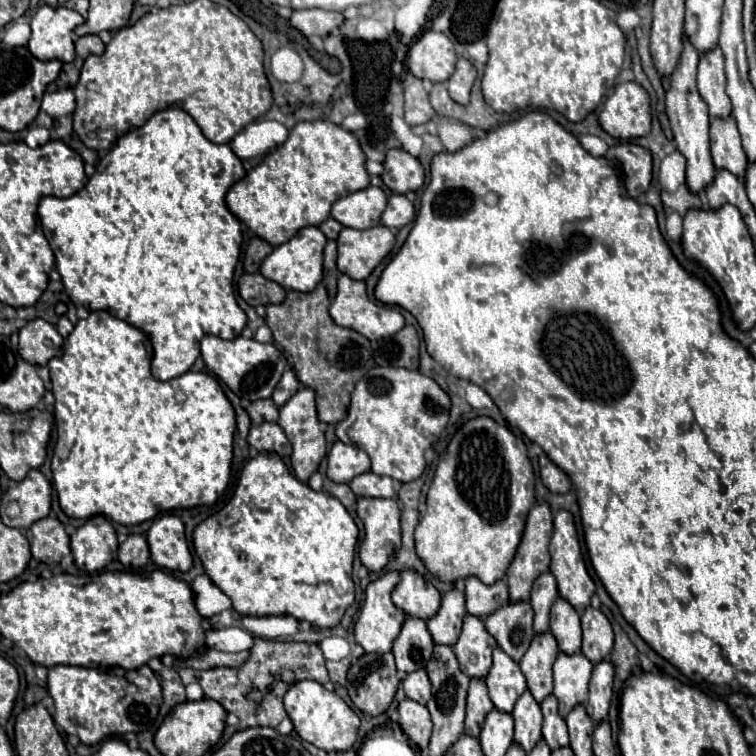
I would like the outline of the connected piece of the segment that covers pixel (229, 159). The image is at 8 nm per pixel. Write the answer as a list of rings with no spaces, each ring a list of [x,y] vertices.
[[[171,107],[171,109],[157,111],[143,127],[123,135],[117,141],[117,145],[97,163],[95,173],[89,177],[87,185],[81,191],[65,199],[49,195],[39,201],[39,219],[43,225],[43,233],[49,239],[49,245],[55,253],[55,267],[63,279],[65,291],[69,293],[71,301],[75,305],[85,305],[87,309],[93,309],[93,311],[101,311],[101,309],[109,311],[113,317],[123,319],[131,323],[133,327],[141,329],[151,339],[151,345],[153,345],[151,373],[159,381],[169,381],[191,369],[191,365],[199,357],[199,341],[203,339],[203,335],[221,335],[223,339],[235,339],[247,323],[247,317],[243,309],[237,305],[235,295],[233,295],[233,271],[239,261],[241,223],[225,205],[225,195],[229,187],[237,181],[237,175],[245,175],[245,169],[243,169],[241,159],[231,151],[231,147],[211,143],[209,139],[203,137],[199,125],[193,121],[189,113],[185,113],[183,109]]]

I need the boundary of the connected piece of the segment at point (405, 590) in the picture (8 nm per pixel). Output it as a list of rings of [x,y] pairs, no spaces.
[[[407,569],[401,573],[401,581],[393,591],[393,603],[413,617],[429,619],[437,613],[441,605],[441,595],[437,587],[427,583],[423,575]]]

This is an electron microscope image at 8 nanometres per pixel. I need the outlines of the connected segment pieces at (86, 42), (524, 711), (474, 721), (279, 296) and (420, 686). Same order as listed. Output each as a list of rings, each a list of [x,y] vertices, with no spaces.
[[[85,35],[75,41],[75,49],[77,49],[77,57],[85,59],[87,55],[101,55],[105,45],[97,35]]]
[[[529,689],[517,699],[511,715],[515,719],[515,741],[525,751],[531,751],[531,747],[535,747],[535,743],[541,739],[543,713],[539,711],[539,703],[533,699]]]
[[[471,679],[469,695],[467,695],[467,717],[465,717],[465,733],[479,737],[485,715],[493,709],[493,703],[487,693],[487,685],[483,679]]]
[[[261,273],[243,275],[237,283],[239,295],[253,307],[267,303],[281,303],[285,299],[285,289],[275,281],[265,279]]]
[[[419,669],[419,671],[411,671],[411,675],[405,675],[403,689],[409,699],[425,705],[427,699],[431,699],[431,681],[427,677],[427,671]]]

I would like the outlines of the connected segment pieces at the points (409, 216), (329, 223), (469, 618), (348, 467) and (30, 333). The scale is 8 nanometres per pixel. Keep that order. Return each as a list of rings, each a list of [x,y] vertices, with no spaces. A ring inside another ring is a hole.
[[[391,195],[387,199],[387,207],[381,215],[381,225],[389,227],[389,229],[399,229],[399,227],[407,225],[409,221],[413,221],[413,217],[415,217],[413,203],[405,195]]]
[[[327,219],[327,221],[323,221],[321,225],[319,225],[319,229],[323,231],[323,235],[327,235],[327,239],[337,239],[337,235],[339,235],[339,231],[343,229],[343,225],[339,223],[339,221],[335,221],[335,219]]]
[[[465,613],[461,635],[453,645],[463,673],[467,673],[469,677],[485,677],[491,667],[491,651],[495,645],[497,643],[485,629],[483,619]]]
[[[337,441],[327,455],[327,477],[335,483],[349,483],[355,475],[367,473],[371,461],[365,451],[355,445]]]
[[[33,319],[19,331],[19,355],[31,365],[47,365],[61,351],[63,337],[43,319]]]

